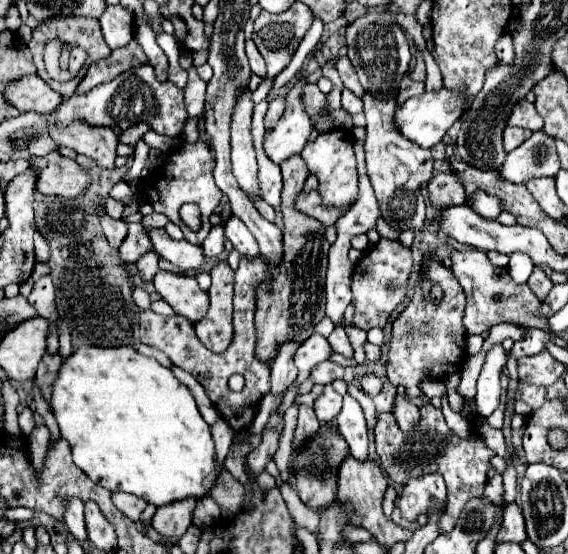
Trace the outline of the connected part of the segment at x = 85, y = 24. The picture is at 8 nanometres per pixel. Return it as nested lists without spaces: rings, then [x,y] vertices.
[[[57,16],[57,18],[51,18],[51,20],[43,22],[37,30],[33,30],[33,38],[31,38],[31,42],[29,42],[29,50],[31,50],[33,60],[35,60],[35,64],[37,64],[37,74],[39,74],[53,90],[57,90],[63,98],[69,98],[69,96],[75,94],[77,84],[81,82],[81,78],[77,76],[77,78],[73,78],[71,82],[55,82],[55,80],[51,80],[51,78],[47,76],[45,64],[43,64],[43,48],[45,48],[45,44],[47,44],[49,40],[61,40],[61,42],[71,42],[71,44],[75,44],[75,46],[81,46],[81,48],[87,50],[87,54],[89,54],[87,64],[93,64],[93,62],[97,62],[97,60],[103,60],[105,56],[111,54],[111,48],[109,48],[109,46],[105,44],[105,40],[103,40],[103,32],[101,32],[101,28],[99,28],[99,20],[95,20],[95,18],[83,18],[83,16],[77,16],[77,18],[61,18],[61,16]]]

